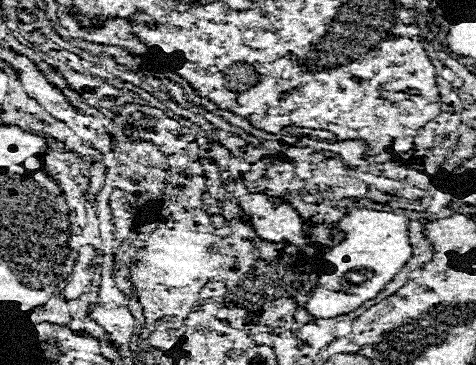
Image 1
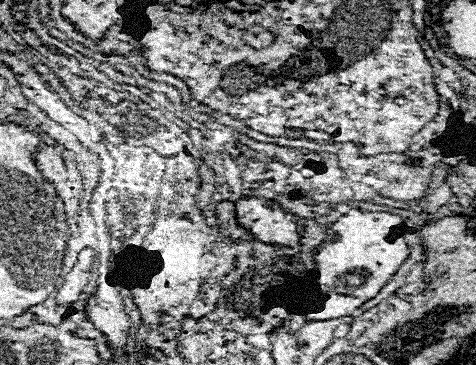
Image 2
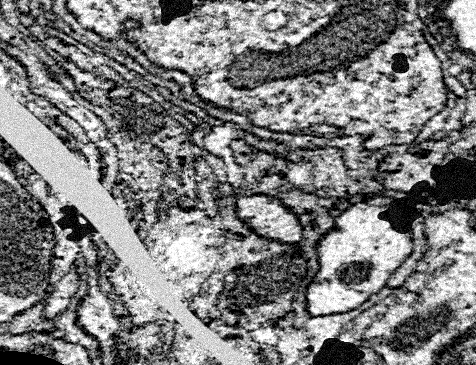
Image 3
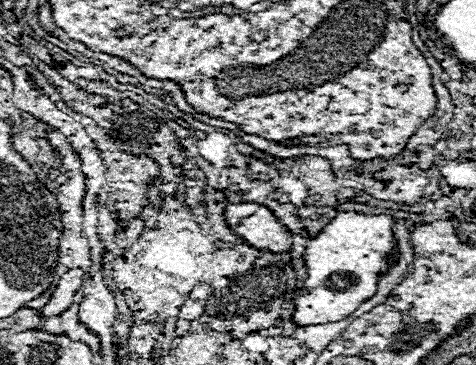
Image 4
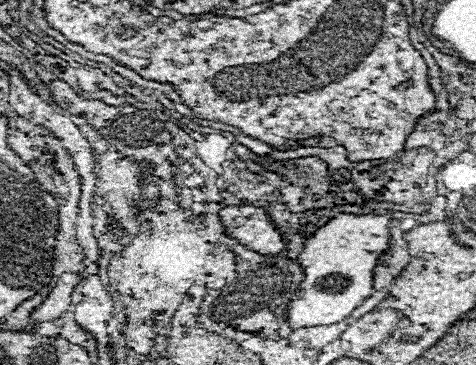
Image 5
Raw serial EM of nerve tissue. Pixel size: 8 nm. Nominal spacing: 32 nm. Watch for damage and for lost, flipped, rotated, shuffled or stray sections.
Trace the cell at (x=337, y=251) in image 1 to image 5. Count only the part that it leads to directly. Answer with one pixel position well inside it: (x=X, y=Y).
(x=339, y=262)

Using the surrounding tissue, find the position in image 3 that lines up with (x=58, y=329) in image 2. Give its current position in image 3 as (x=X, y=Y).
(x=52, y=334)

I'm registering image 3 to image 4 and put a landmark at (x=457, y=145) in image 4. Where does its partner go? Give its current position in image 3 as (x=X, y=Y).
(x=468, y=135)

